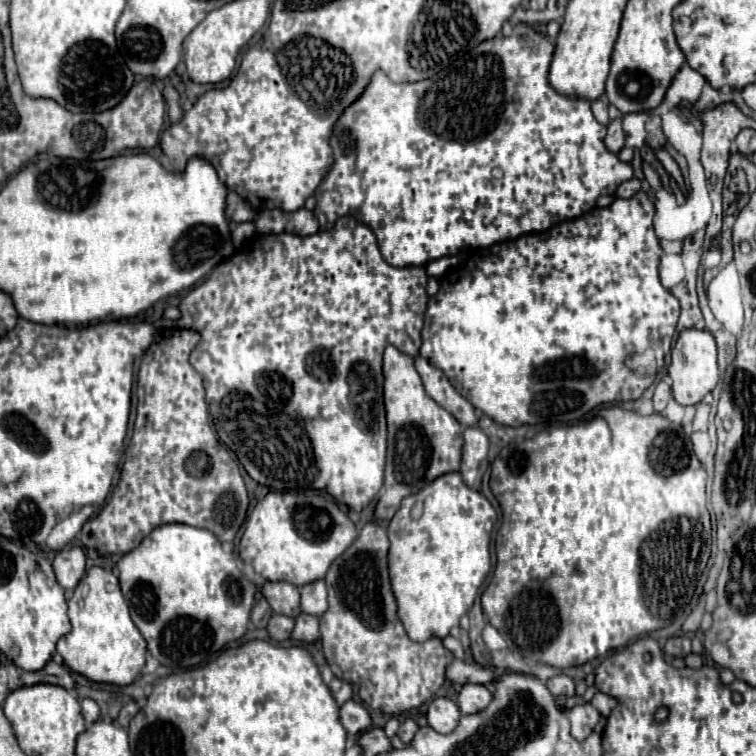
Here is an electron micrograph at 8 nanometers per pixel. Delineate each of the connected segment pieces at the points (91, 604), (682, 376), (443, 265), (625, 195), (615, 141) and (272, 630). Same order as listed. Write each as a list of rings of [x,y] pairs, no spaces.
[[[102,567],[88,569],[68,601],[68,615],[72,629],[56,645],[64,663],[92,681],[114,685],[134,683],[146,663],[146,641],[130,619],[116,575]]]
[[[684,329],[678,335],[676,345],[672,347],[672,363],[668,367],[668,375],[672,377],[672,395],[680,405],[696,405],[702,401],[706,393],[710,393],[720,375],[716,365],[716,341],[706,329]]]
[[[443,257],[434,261],[430,261],[430,264],[426,265],[426,272],[429,277],[441,277],[446,273],[452,266],[454,260],[452,257]]]
[[[632,178],[622,183],[614,193],[614,196],[616,198],[629,199],[630,197],[634,196],[640,190],[640,188],[641,181],[636,178]]]
[[[616,117],[614,121],[608,123],[606,147],[610,147],[610,151],[618,153],[624,147],[624,141],[626,141],[626,133],[622,131],[622,117]]]
[[[272,615],[266,629],[274,641],[286,641],[290,639],[290,631],[294,629],[294,619],[286,615]]]

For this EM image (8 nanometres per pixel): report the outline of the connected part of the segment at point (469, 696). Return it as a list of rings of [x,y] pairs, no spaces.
[[[466,683],[460,693],[458,693],[458,707],[462,715],[474,713],[474,711],[482,711],[482,707],[486,707],[486,703],[490,703],[490,691],[484,685],[474,685],[474,683]]]

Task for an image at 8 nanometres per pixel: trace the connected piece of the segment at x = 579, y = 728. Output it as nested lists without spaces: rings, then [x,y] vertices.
[[[576,705],[568,711],[568,719],[572,723],[572,737],[576,741],[584,741],[596,727],[596,723],[600,721],[600,713],[590,705]]]

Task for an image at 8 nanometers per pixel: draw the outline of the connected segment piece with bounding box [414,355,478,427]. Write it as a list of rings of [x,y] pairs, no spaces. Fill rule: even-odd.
[[[418,355],[414,359],[414,365],[416,365],[416,371],[420,373],[422,377],[422,383],[424,383],[424,389],[426,393],[440,405],[444,407],[462,427],[474,427],[478,423],[476,419],[476,413],[474,413],[474,407],[468,399],[464,399],[448,381],[448,377],[438,369],[434,367],[428,359],[424,359],[422,355]]]

